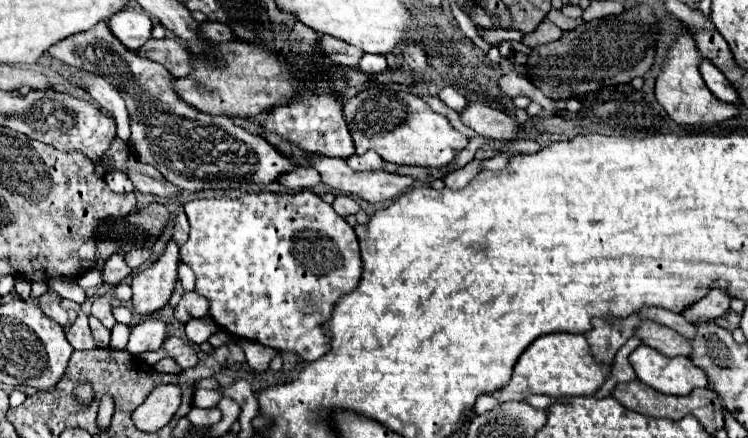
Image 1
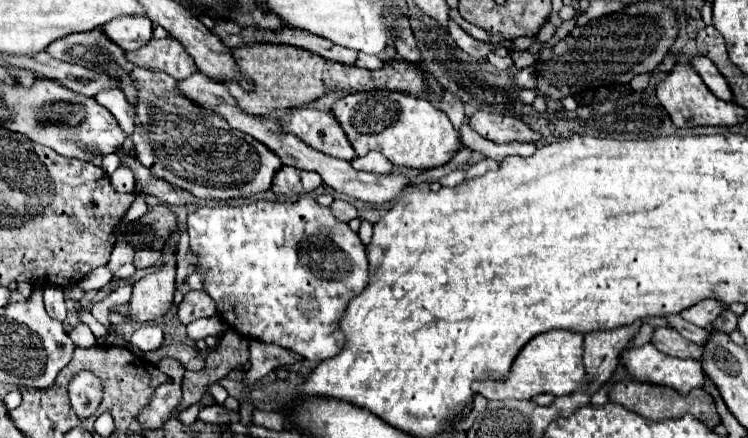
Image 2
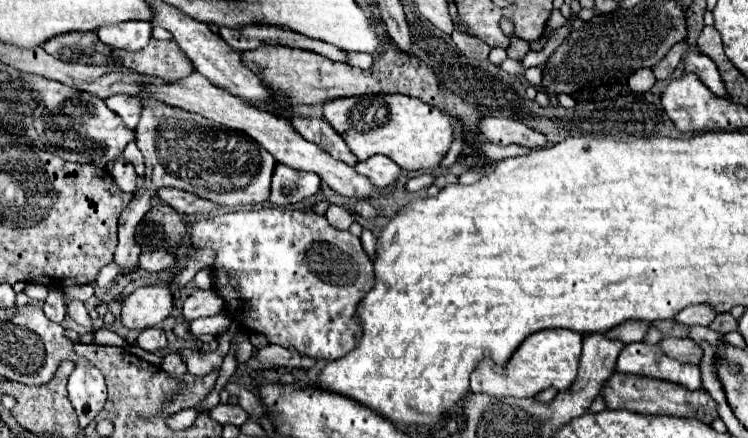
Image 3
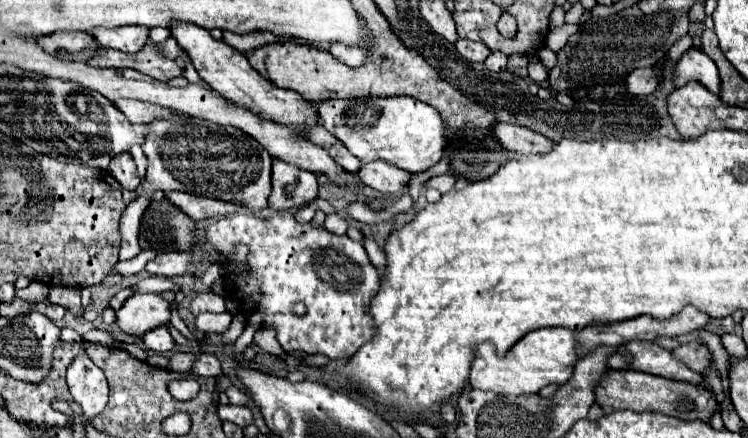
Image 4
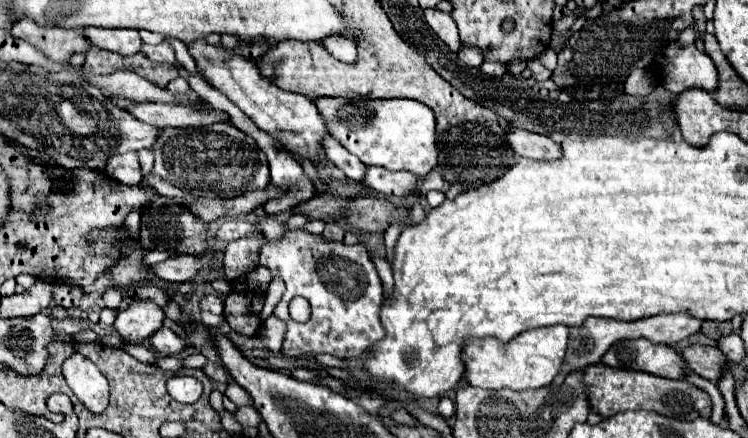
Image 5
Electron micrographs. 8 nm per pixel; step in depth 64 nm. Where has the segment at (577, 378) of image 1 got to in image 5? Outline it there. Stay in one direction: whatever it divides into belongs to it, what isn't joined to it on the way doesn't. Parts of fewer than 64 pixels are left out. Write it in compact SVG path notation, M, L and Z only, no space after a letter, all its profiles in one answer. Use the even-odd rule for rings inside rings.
M548 326L536 328L518 334L510 344L498 344L496 338L472 338L464 344L464 364L466 364L466 380L472 386L500 390L510 388L516 392L536 390L548 386L564 366L568 342L566 326Z

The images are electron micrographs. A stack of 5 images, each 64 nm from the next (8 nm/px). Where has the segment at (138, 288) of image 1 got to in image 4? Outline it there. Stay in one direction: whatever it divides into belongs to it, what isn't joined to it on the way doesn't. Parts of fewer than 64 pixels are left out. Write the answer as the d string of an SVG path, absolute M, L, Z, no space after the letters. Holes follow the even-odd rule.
M134 292L116 312L118 326L132 336L142 336L170 320L170 302L162 294Z

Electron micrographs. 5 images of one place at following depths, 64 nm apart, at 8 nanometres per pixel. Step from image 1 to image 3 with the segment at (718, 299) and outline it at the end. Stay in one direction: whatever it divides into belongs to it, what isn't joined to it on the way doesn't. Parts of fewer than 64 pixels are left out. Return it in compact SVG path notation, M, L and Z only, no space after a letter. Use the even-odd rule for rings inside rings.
M696 304L696 306L688 306L684 308L678 316L676 316L676 322L680 324L700 324L700 326L708 326L712 320L716 318L716 310L708 304Z

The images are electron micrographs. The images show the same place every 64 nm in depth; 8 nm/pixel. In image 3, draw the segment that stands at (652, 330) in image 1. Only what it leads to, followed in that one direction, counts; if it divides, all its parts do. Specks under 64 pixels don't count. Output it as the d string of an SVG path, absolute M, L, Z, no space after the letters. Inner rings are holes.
M664 336L660 340L660 350L670 356L676 358L678 362L692 362L692 364L700 364L702 358L702 348L698 344L692 344L690 338L672 338L672 336Z

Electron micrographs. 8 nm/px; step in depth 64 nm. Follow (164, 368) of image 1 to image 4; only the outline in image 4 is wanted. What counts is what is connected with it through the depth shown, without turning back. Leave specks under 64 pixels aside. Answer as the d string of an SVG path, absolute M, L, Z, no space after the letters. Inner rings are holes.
M174 354L170 358L168 370L172 370L172 372L188 372L192 368L192 362L194 362L194 354Z

